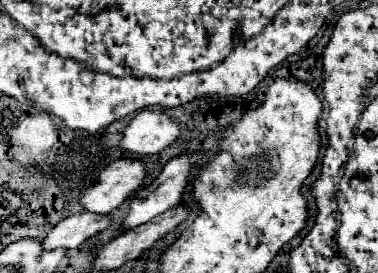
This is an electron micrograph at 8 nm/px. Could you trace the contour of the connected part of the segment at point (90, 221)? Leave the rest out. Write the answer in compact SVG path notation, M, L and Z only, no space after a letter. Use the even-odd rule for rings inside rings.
M90 211L72 215L72 217L60 221L48 233L48 237L44 239L44 249L56 249L56 247L74 249L74 247L80 247L82 241L102 233L104 229L108 229L110 223L112 223L110 215L98 215L98 213L90 213Z

